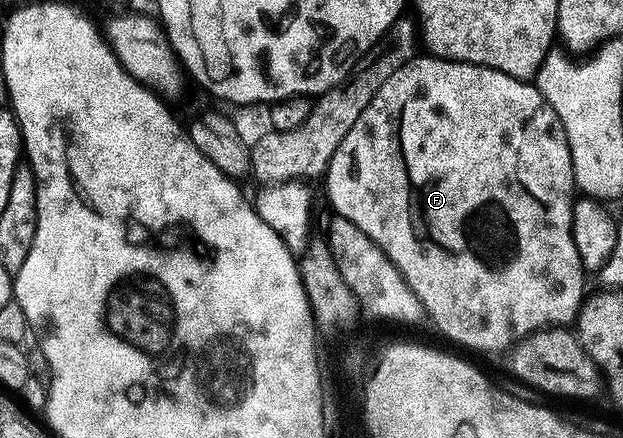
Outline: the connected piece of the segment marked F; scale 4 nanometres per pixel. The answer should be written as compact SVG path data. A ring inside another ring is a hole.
M431 54L417 55L416 59L406 62L402 70L394 70L394 74L382 82L370 106L362 110L350 134L342 138L342 146L334 150L334 158L328 163L327 180L328 200L333 208L331 211L354 222L362 234L366 234L382 249L418 298L426 316L436 323L442 335L449 336L454 343L465 344L476 352L504 352L511 344L519 345L541 330L555 330L571 325L571 320L573 323L579 317L580 305L586 299L586 273L578 258L578 246L574 246L572 233L574 181L570 146L558 114L554 114L544 95L536 89L535 83L510 78L510 74L502 74L477 64L444 60L441 56Z

